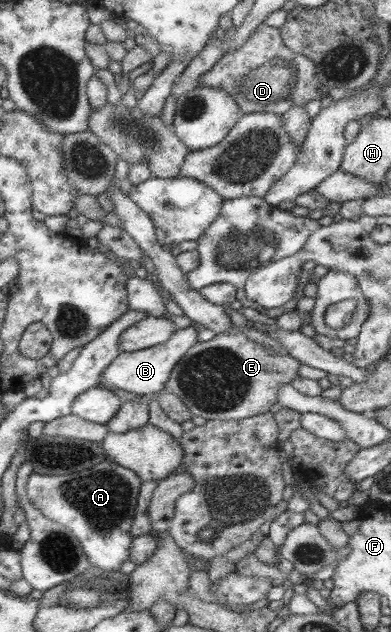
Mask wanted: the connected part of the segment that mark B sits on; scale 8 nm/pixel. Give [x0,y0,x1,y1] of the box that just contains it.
[99,324,198,396]

